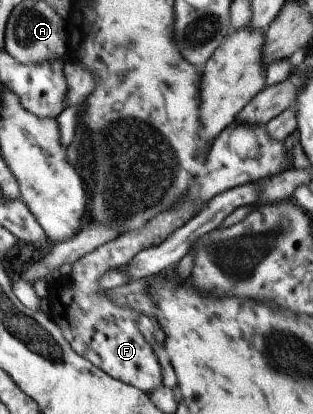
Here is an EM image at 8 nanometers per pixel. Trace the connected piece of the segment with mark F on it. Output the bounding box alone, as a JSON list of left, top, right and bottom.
[48,121,294,394]

